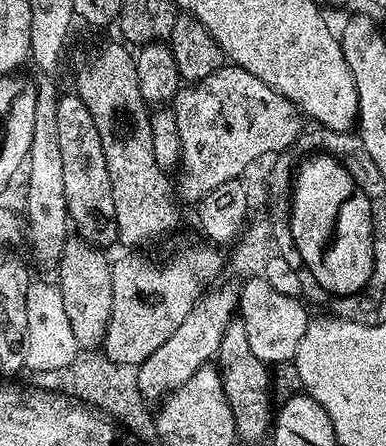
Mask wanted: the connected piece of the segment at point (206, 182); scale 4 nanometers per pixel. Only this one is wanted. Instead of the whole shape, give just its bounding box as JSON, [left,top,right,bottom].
[172,64,304,204]

